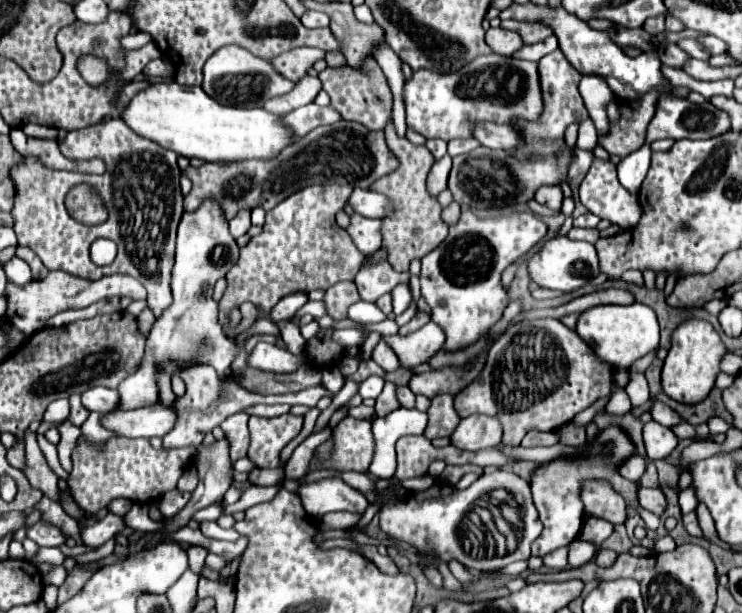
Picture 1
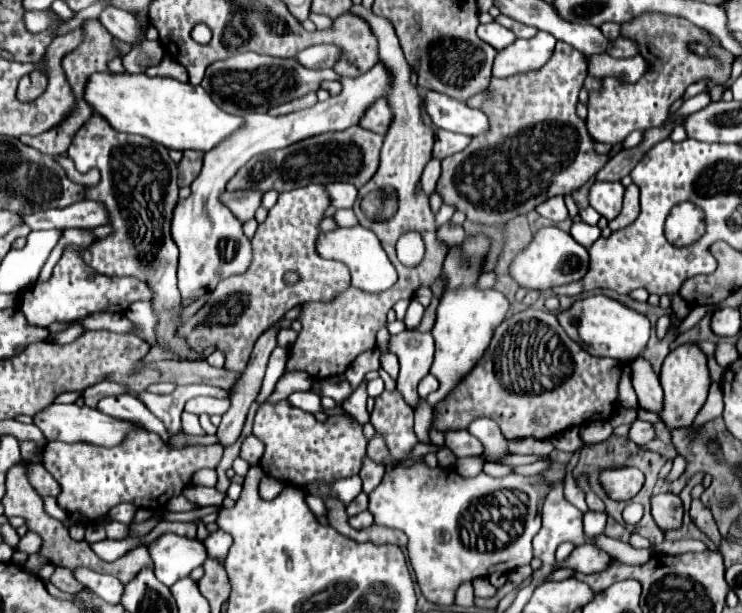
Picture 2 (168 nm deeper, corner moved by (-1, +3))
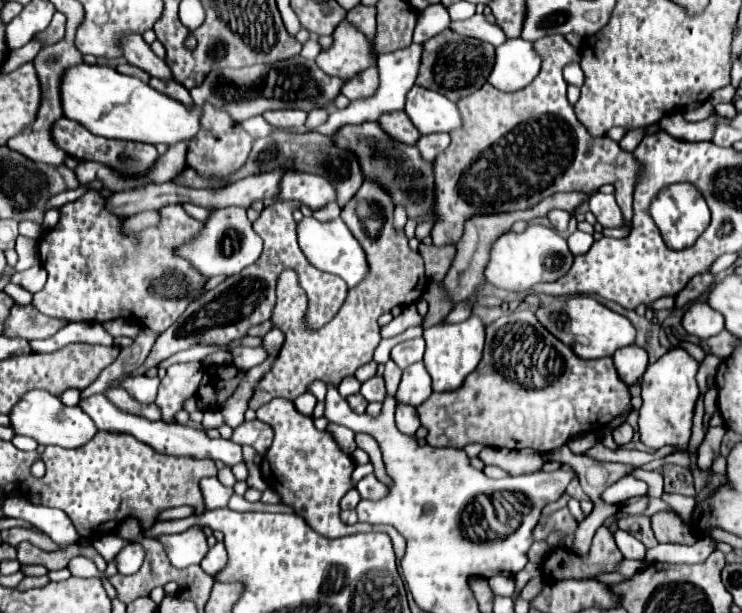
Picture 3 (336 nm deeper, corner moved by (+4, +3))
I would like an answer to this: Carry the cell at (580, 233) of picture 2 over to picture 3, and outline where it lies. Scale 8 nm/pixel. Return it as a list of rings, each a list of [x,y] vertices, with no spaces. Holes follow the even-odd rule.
[[[576,230],[576,232],[568,238],[568,248],[570,248],[570,252],[572,252],[574,256],[578,256],[578,254],[588,252],[590,246],[592,246],[592,242],[594,242],[594,238],[592,238],[590,234]]]

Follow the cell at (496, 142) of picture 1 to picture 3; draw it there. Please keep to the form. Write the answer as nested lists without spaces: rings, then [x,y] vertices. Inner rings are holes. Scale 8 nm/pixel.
[[[414,86],[408,92],[404,110],[420,134],[450,132],[462,124],[454,102],[434,90],[420,86]]]

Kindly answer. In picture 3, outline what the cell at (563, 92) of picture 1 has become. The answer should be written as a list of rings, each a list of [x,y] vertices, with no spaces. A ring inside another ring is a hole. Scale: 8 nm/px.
[[[544,36],[534,42],[534,48],[542,60],[540,74],[524,90],[514,94],[504,94],[492,84],[484,84],[474,94],[458,100],[458,110],[462,116],[462,126],[450,132],[450,146],[436,156],[434,174],[436,174],[436,226],[432,228],[432,244],[446,246],[456,244],[462,238],[464,222],[472,214],[490,214],[490,212],[510,212],[510,210],[528,210],[540,200],[556,192],[596,192],[602,184],[614,186],[614,198],[620,206],[626,222],[616,229],[604,228],[602,234],[607,237],[624,238],[631,231],[632,196],[634,184],[638,184],[638,172],[642,164],[634,160],[630,152],[624,152],[608,136],[594,138],[578,122],[572,106],[566,98],[566,80],[562,78],[562,68],[568,62],[580,62],[580,54],[572,48],[564,36]]]

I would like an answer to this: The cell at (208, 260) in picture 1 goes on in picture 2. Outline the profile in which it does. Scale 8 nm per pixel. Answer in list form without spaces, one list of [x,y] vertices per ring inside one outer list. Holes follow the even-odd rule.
[[[375,64],[371,72],[365,72],[357,78],[343,78],[343,90],[337,96],[331,96],[325,102],[317,102],[311,108],[291,112],[285,116],[269,116],[269,114],[247,114],[245,126],[229,136],[219,146],[205,154],[205,166],[201,174],[191,184],[191,196],[187,200],[179,200],[173,212],[171,236],[179,246],[179,290],[181,296],[201,298],[207,292],[215,290],[219,280],[241,274],[251,264],[251,242],[245,238],[241,230],[241,222],[231,214],[231,210],[221,204],[219,194],[225,192],[225,184],[235,172],[245,166],[253,156],[263,154],[267,150],[287,148],[299,140],[311,138],[315,134],[325,134],[331,130],[345,130],[355,126],[365,112],[365,108],[381,98],[391,84],[387,70],[381,64]]]

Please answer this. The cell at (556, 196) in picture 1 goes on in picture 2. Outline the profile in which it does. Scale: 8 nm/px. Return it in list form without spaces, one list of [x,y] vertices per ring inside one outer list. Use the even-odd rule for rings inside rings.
[[[555,196],[555,198],[549,198],[545,200],[543,204],[539,204],[535,208],[541,216],[553,220],[553,222],[561,222],[567,218],[567,208],[565,208],[565,202],[563,202],[563,196]]]

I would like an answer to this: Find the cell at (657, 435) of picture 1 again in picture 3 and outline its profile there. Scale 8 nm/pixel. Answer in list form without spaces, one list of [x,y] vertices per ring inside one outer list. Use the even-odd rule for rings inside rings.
[[[622,422],[622,424],[612,432],[612,438],[614,438],[614,442],[616,442],[618,446],[628,444],[628,442],[632,440],[632,436],[634,436],[634,430],[632,430],[630,424],[626,424],[626,422]]]

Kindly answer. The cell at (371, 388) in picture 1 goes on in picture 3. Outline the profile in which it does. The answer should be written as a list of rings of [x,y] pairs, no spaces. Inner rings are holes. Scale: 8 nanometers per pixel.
[[[374,376],[370,380],[366,380],[360,388],[360,394],[368,400],[368,402],[382,402],[386,398],[386,388],[384,388],[384,378],[382,376]]]

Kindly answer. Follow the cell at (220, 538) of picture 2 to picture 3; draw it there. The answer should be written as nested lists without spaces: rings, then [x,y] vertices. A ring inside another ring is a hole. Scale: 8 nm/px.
[[[218,542],[214,548],[210,548],[208,556],[202,560],[200,566],[202,566],[202,570],[206,570],[210,576],[216,576],[216,574],[226,566],[226,560],[228,560],[226,548],[224,548],[222,542]]]

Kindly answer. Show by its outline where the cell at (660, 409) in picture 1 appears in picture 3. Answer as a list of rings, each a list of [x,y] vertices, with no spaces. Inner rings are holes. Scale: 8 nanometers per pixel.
[[[636,344],[620,348],[612,358],[614,358],[614,364],[616,364],[618,376],[628,386],[638,382],[642,378],[642,374],[646,372],[646,366],[648,366],[648,352],[640,346],[636,346]]]

